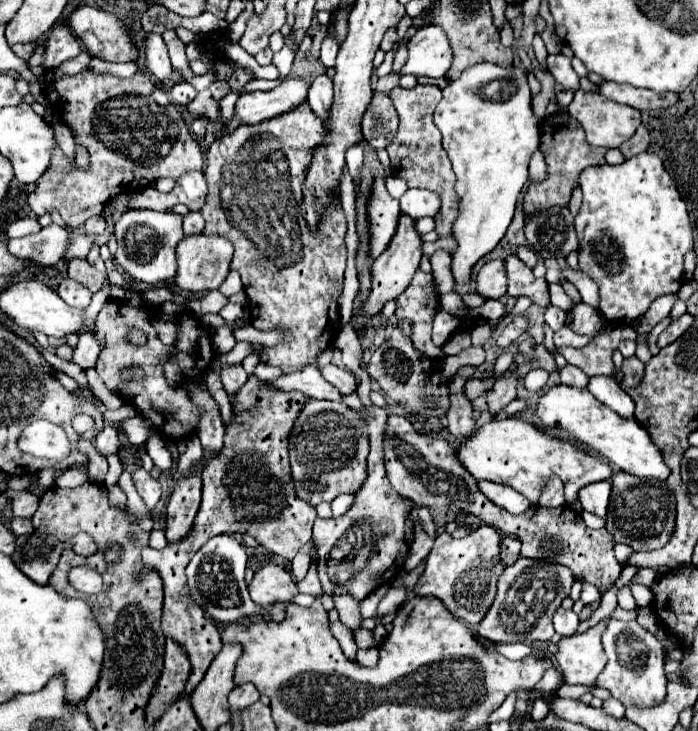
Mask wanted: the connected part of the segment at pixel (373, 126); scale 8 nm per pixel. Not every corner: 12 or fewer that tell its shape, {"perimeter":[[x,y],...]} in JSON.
{"perimeter":[[375,94],[363,116],[363,136],[383,150],[397,134],[397,110]]}

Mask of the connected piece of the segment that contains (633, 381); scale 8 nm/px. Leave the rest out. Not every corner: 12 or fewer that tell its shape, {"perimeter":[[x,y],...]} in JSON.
{"perimeter":[[636,356],[625,358],[621,388],[641,384],[645,364]]}

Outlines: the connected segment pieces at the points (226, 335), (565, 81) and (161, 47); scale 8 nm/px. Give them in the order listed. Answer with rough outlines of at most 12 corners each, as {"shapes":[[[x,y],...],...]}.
{"shapes":[[[226,326],[213,329],[213,347],[219,354],[237,343]],[[549,54],[547,68],[555,80],[577,92],[579,76],[563,54]],[[161,34],[145,38],[145,66],[155,80],[171,76]]]}

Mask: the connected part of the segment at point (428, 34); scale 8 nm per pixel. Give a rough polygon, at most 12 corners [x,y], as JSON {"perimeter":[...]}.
{"perimeter":[[423,26],[407,40],[397,76],[441,78],[451,46],[439,26]]}

